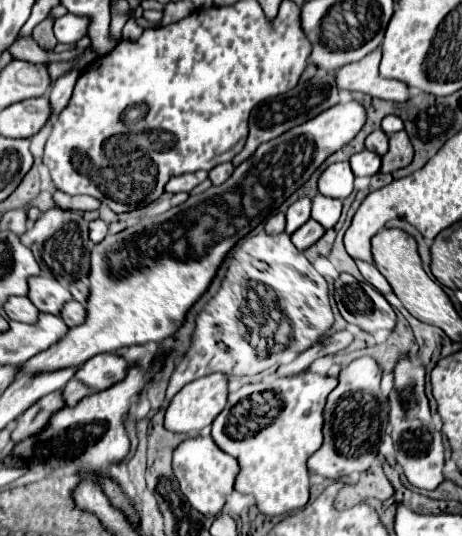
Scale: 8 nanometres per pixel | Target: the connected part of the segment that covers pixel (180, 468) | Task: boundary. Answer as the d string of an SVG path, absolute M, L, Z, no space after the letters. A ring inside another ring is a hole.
M194 436L194 438L184 440L176 448L172 468L174 468L174 476L180 482L180 490L190 500L190 504L200 514L214 520L222 512L228 492L234 490L234 478L238 474L238 462L232 456L228 456L226 452L222 452L210 436L206 436L206 438Z

